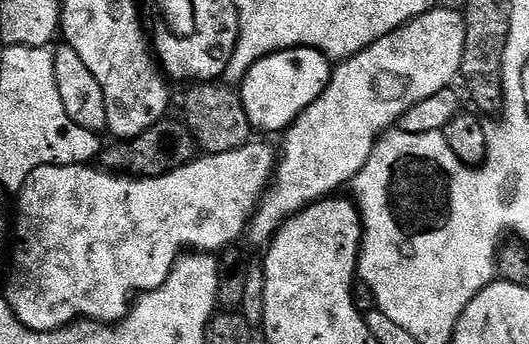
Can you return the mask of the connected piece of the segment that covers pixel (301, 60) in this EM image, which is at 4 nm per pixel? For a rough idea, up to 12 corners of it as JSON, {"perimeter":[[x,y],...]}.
{"perimeter":[[305,45],[258,59],[238,86],[253,130],[283,134],[333,62]]}

